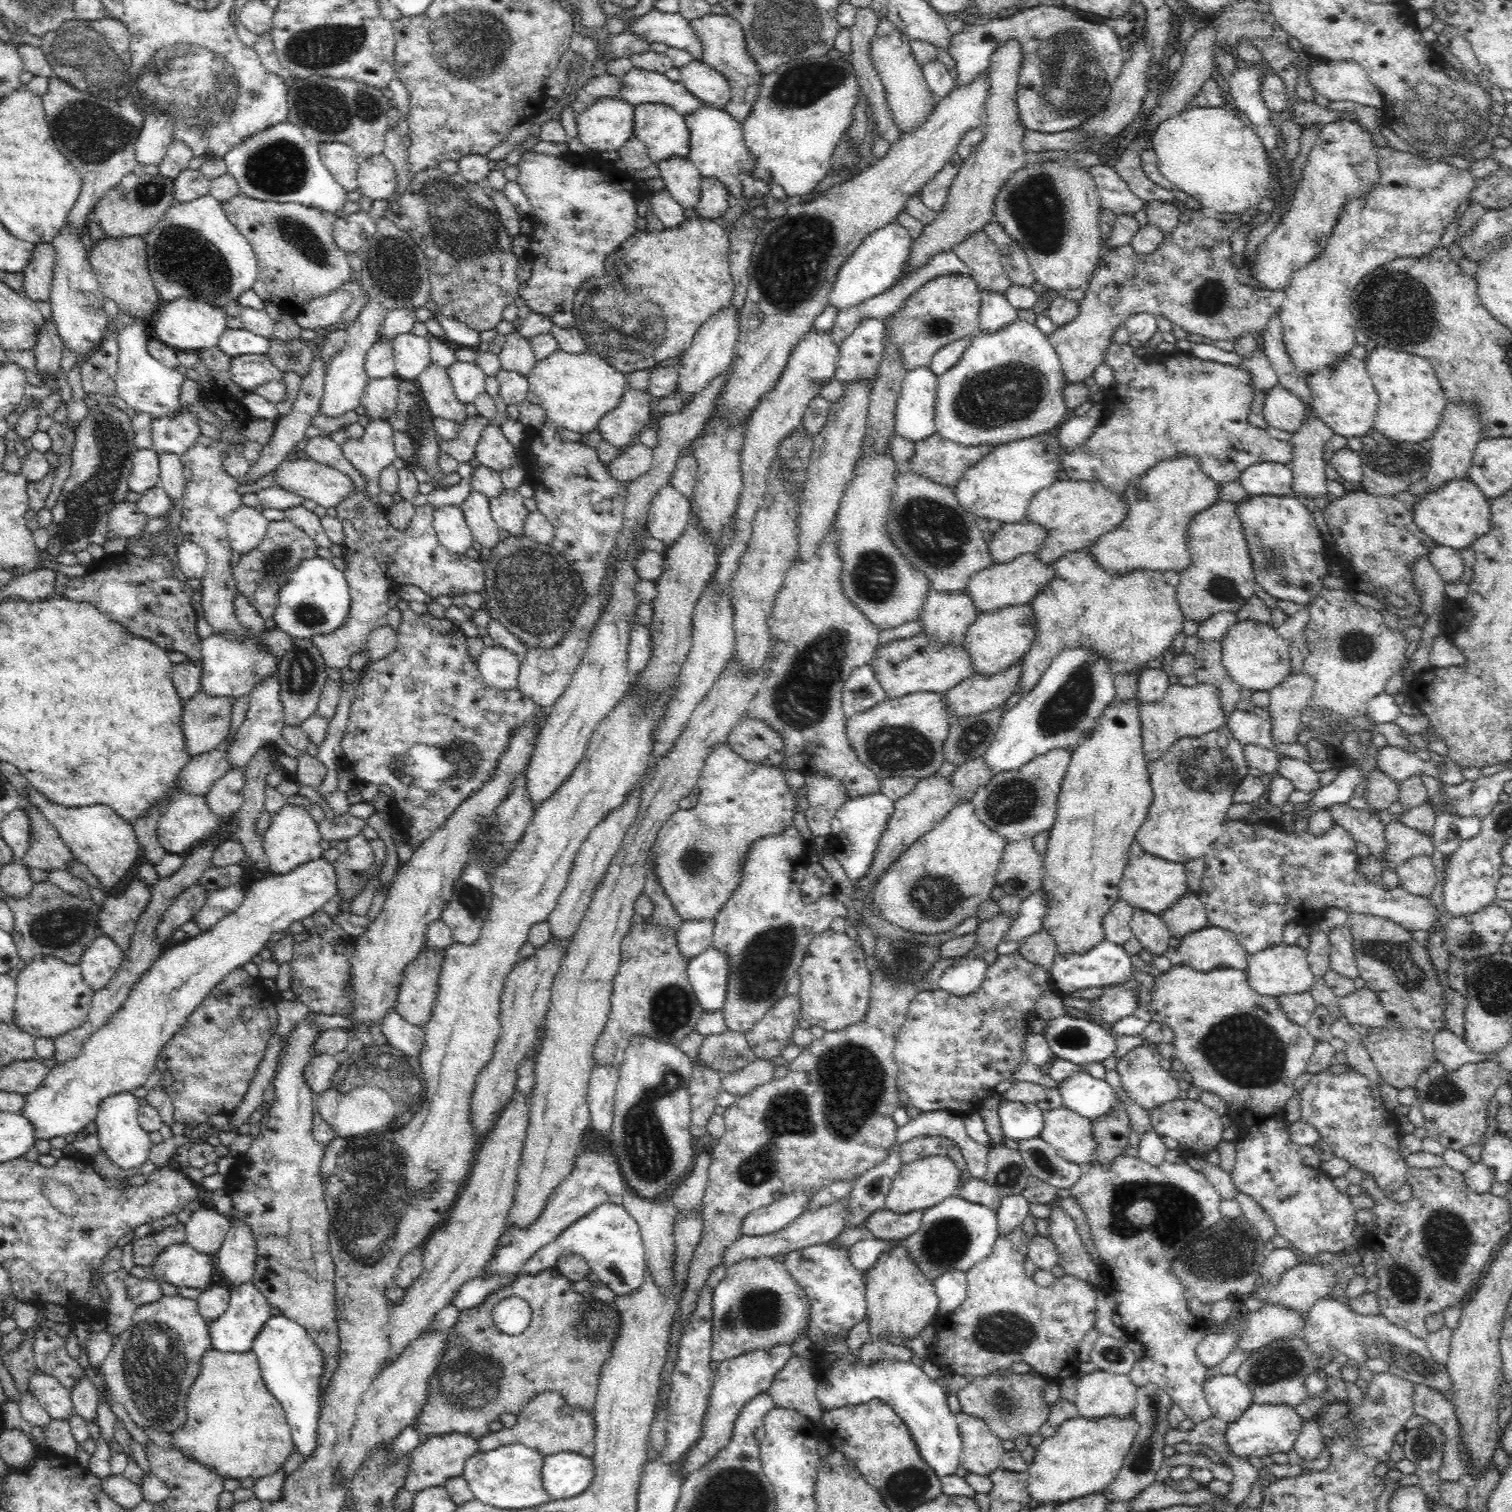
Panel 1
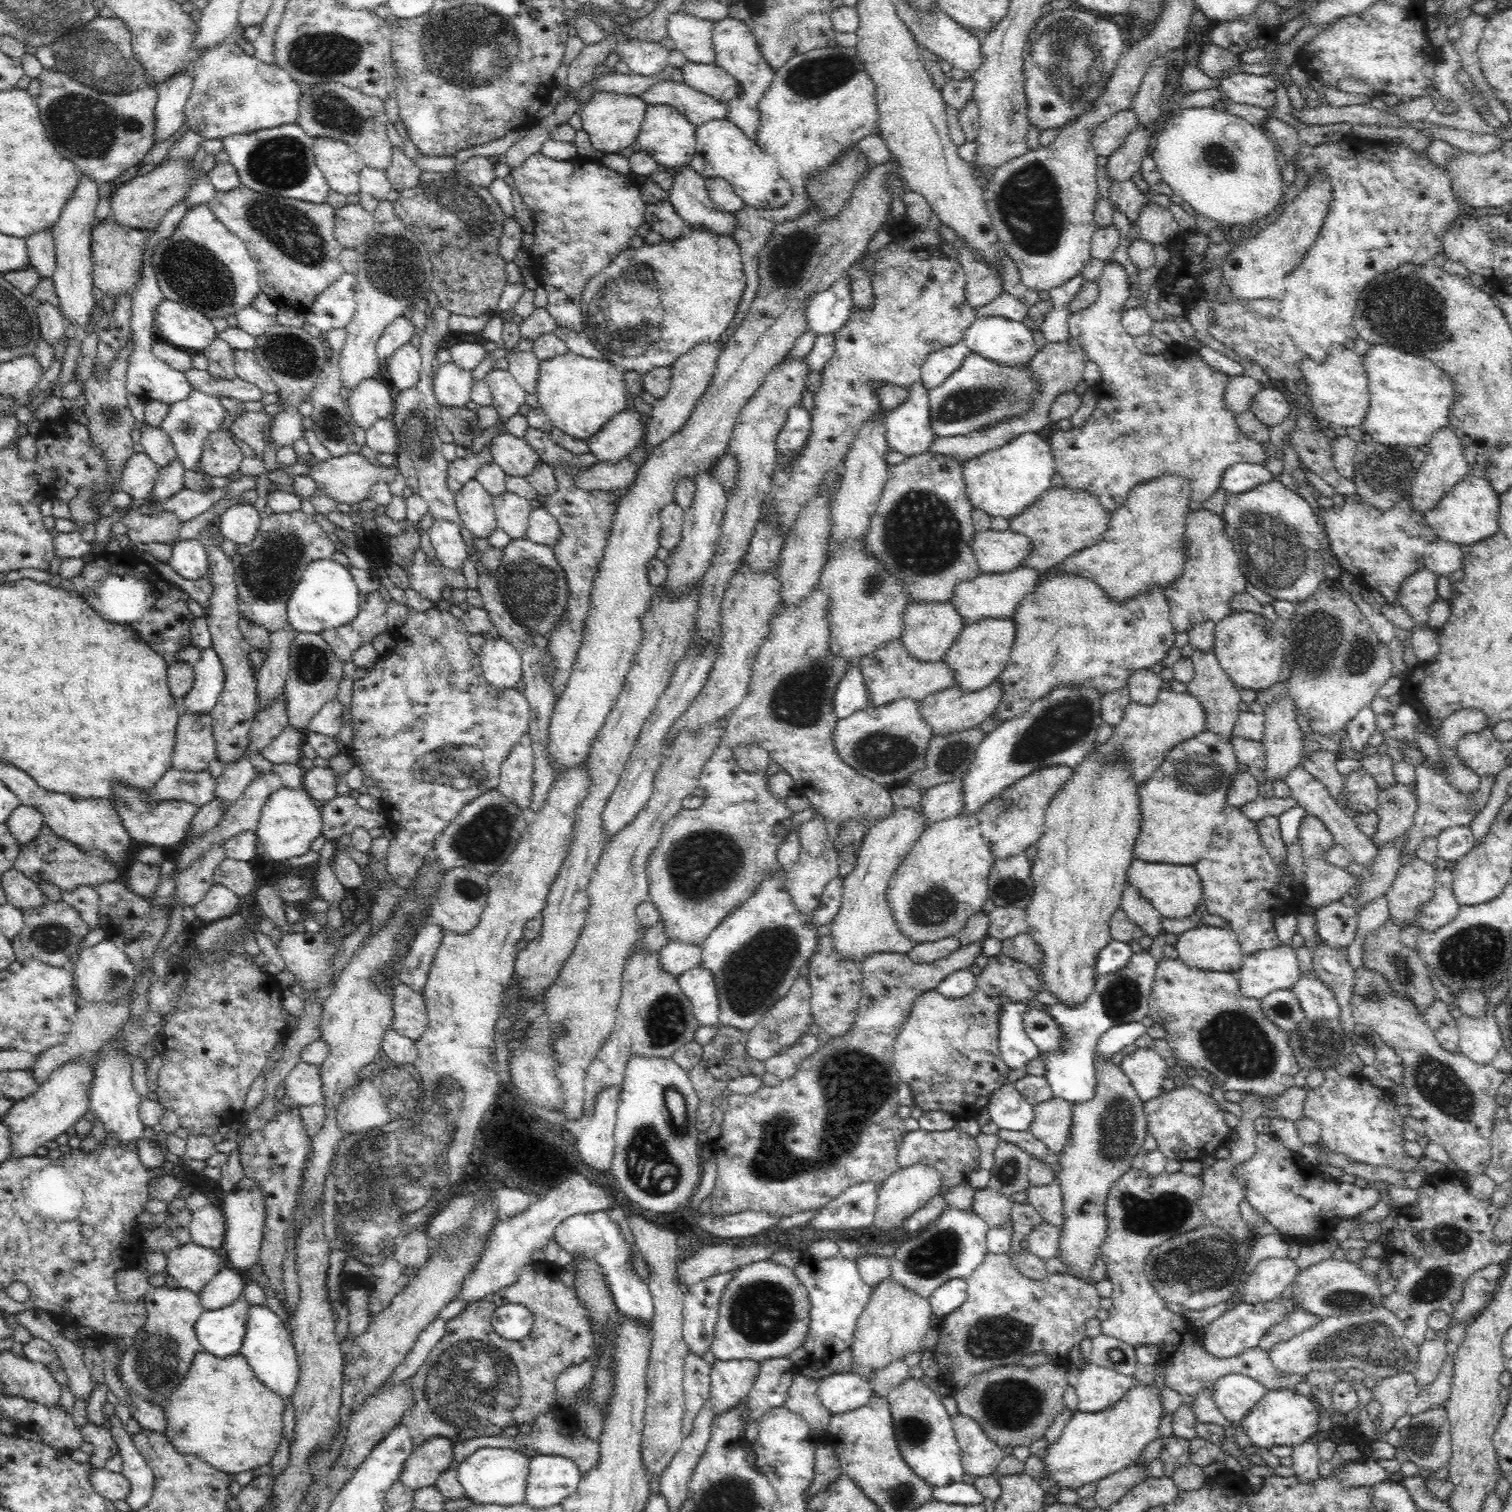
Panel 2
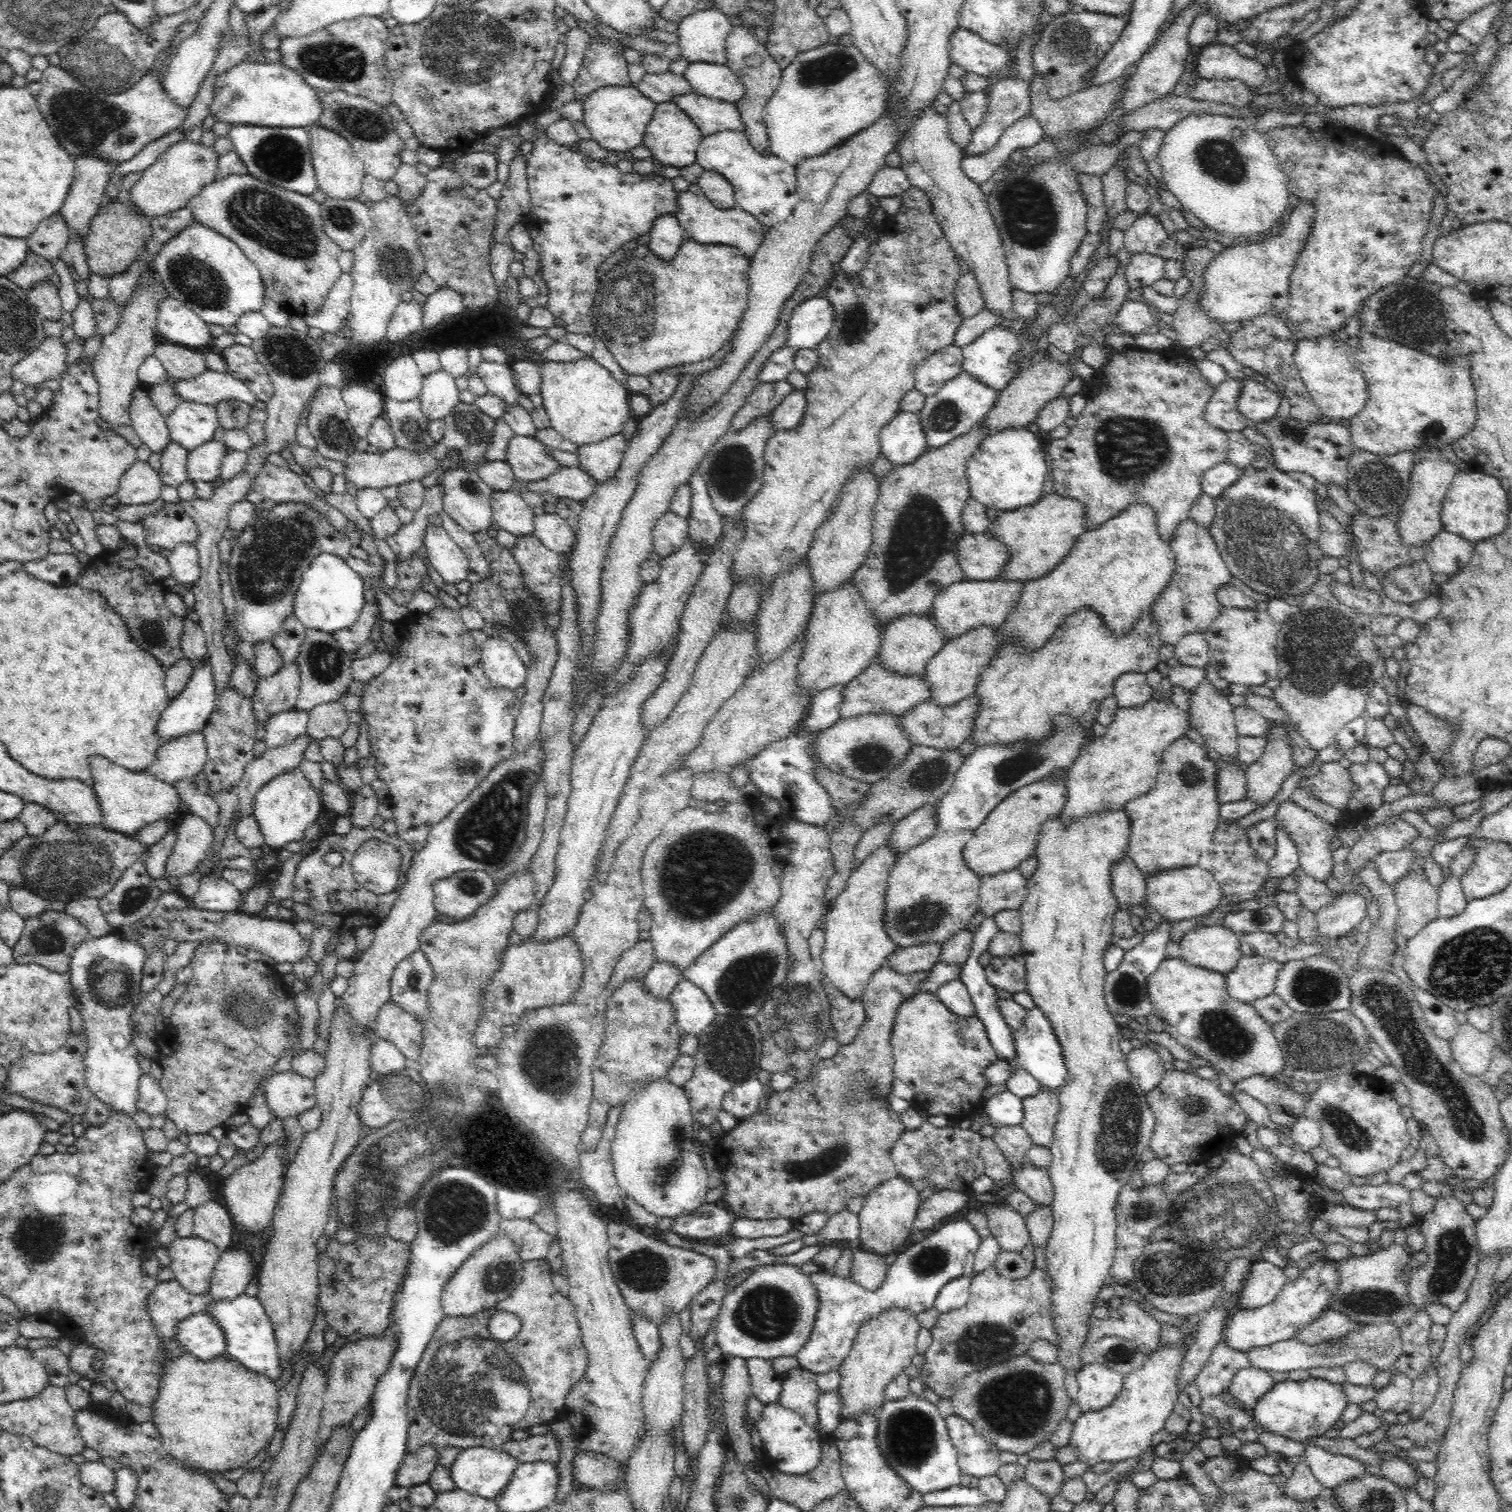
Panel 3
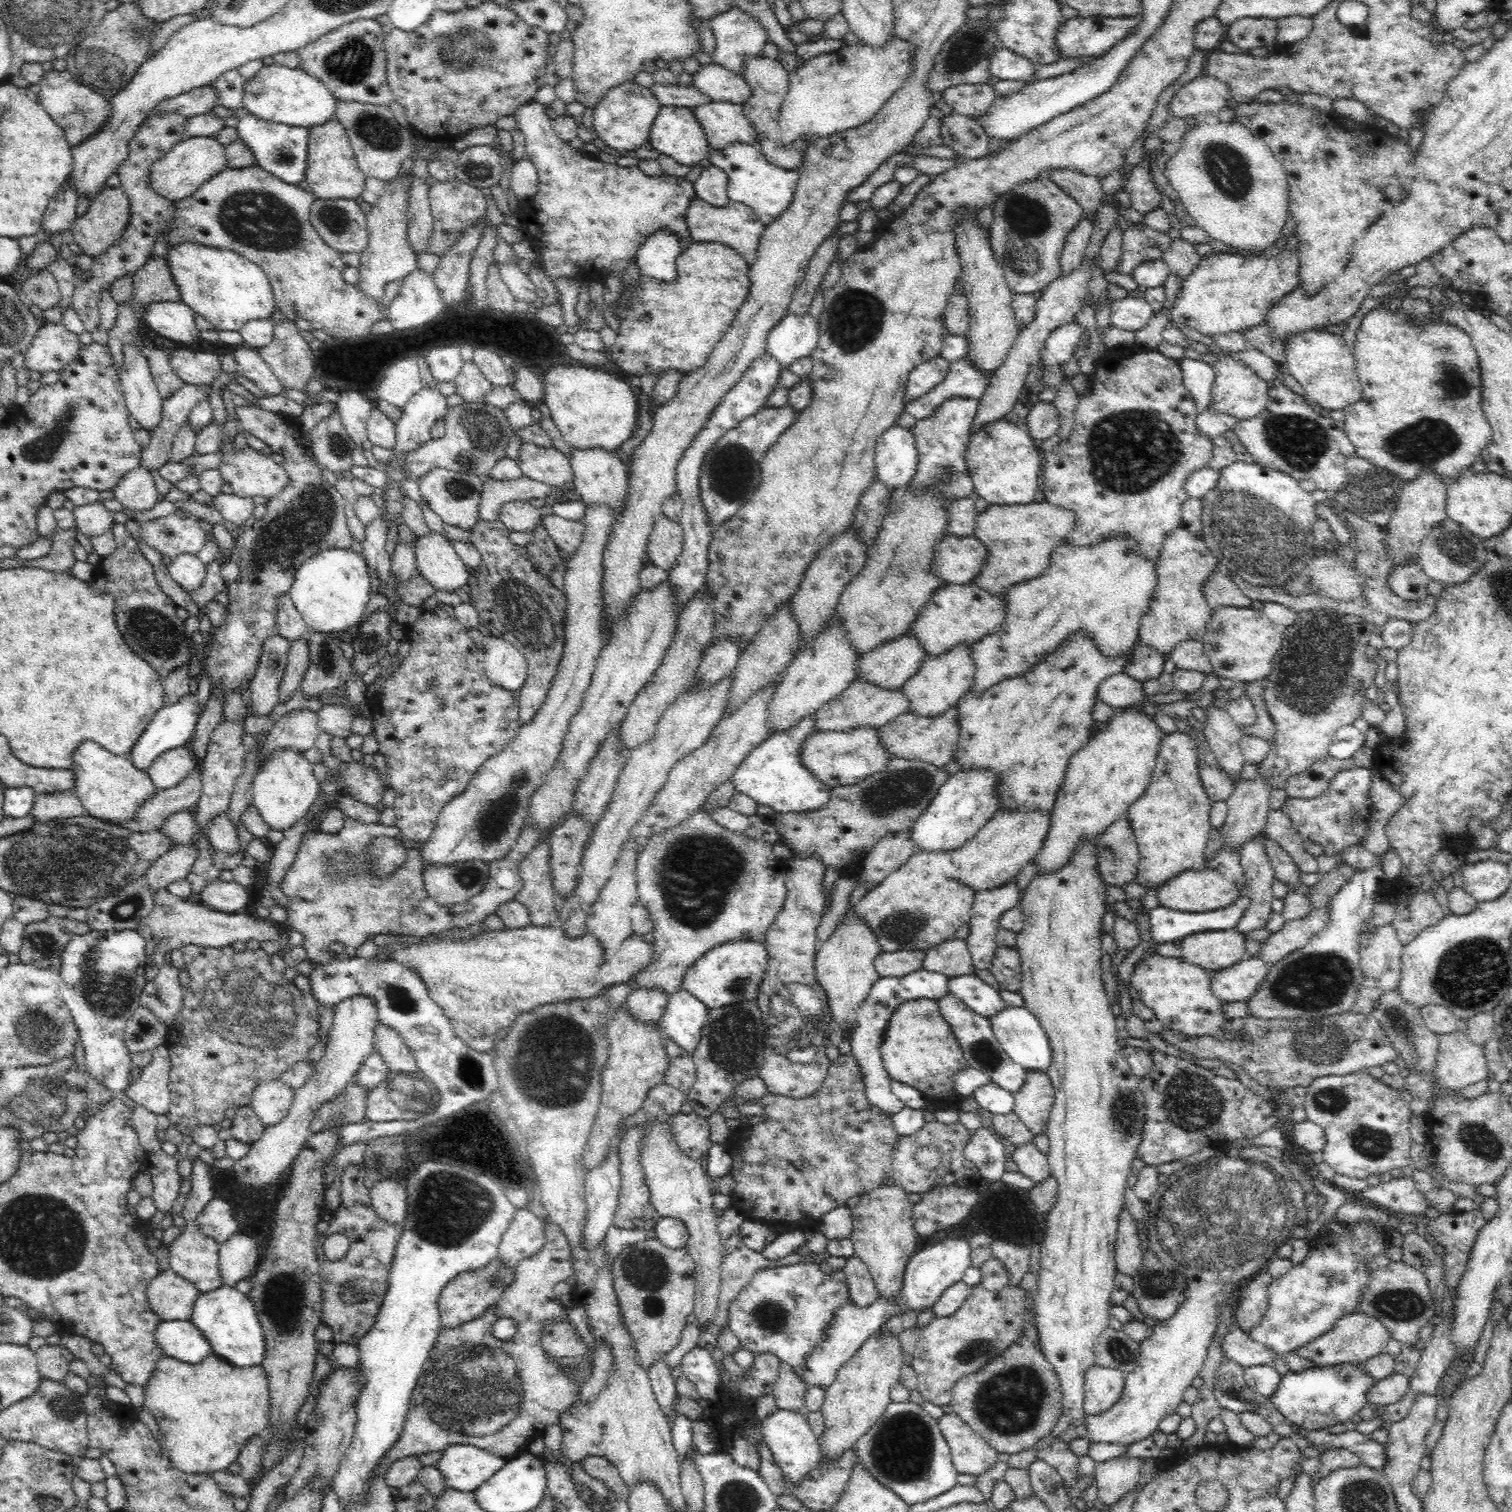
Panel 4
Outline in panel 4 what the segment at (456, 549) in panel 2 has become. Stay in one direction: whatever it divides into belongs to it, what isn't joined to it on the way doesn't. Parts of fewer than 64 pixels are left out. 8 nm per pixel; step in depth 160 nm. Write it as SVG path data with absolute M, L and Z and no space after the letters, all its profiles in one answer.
M432 531L429 535L421 536L415 541L415 557L417 574L428 579L428 583L440 592L454 592L467 584L471 570L456 555L453 545L450 545L446 537Z

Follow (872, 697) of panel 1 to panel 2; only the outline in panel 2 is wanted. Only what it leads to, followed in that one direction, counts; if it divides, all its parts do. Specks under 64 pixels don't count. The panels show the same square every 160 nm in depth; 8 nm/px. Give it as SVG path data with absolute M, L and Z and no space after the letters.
M859 665L850 666L844 672L839 684L836 684L832 706L837 721L848 718L858 710L869 708L868 693L866 693L866 685L864 685Z

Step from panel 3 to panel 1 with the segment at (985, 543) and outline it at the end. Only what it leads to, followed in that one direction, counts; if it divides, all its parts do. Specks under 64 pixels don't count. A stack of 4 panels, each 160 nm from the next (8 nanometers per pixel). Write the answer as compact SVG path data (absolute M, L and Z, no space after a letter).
M1020 522L1014 524L1003 523L986 542L992 564L1006 564L1018 555L1036 553L1042 547L1046 538L1046 531L1042 525Z

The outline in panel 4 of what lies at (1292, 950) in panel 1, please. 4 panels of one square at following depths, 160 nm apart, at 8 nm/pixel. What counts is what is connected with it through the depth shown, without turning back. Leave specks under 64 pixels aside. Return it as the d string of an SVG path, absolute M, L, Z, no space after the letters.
M1254 957L1242 959L1219 971L1211 971L1211 992L1223 1002L1244 1002L1259 988L1269 967Z

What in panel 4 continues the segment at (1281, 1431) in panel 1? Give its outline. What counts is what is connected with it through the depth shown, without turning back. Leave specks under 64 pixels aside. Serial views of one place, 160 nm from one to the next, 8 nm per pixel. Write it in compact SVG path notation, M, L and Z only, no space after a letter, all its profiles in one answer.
M1360 1364L1313 1366L1286 1373L1270 1399L1288 1423L1306 1430L1329 1429L1351 1419L1367 1406L1367 1394L1375 1384L1376 1380L1362 1370Z

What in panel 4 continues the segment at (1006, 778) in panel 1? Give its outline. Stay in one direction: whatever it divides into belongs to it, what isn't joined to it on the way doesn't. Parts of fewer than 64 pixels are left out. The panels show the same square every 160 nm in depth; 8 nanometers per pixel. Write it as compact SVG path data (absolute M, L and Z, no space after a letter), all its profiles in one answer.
M996 811L966 844L952 852L952 870L976 892L1014 882L1024 866L1043 848L1050 826L1050 813L1042 811Z

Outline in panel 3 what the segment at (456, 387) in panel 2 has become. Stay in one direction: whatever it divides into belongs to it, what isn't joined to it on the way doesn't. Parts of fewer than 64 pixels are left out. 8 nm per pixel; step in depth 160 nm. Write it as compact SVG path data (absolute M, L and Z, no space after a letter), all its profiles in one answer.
M438 370L423 378L423 386L418 394L420 411L426 421L445 420L460 402L456 382L446 372Z

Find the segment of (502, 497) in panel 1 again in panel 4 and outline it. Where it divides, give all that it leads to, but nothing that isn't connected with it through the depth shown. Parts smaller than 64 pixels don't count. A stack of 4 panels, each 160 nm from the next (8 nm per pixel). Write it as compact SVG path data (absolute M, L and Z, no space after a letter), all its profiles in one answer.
M512 501L502 506L499 521L505 524L509 532L526 532L534 530L541 518L538 509L528 501Z

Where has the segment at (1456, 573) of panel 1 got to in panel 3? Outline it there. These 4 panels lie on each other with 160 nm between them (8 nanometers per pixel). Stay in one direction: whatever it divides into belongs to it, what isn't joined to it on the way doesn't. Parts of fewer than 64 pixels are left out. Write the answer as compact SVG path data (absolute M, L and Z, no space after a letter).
M1441 530L1436 536L1423 542L1424 556L1432 574L1454 576L1464 568L1473 555L1474 542L1460 534Z

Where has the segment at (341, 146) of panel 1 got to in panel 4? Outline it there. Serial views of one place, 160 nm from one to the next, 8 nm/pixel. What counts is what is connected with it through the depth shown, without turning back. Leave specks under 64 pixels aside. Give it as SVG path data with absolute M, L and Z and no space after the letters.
M335 115L326 124L309 127L304 180L318 199L355 199L363 193L365 174L360 170L349 134Z

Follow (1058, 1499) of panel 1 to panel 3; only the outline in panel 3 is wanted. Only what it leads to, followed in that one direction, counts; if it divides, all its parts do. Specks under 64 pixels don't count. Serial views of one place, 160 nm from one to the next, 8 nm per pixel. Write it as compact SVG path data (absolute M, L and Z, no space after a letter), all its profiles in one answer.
M1182 1317L1178 1328L1184 1338L1177 1344L1160 1346L1145 1353L1142 1366L1123 1376L1120 1394L1106 1407L1099 1411L1082 1413L1072 1426L1070 1444L1080 1452L1078 1458L1088 1466L1098 1462L1122 1462L1134 1458L1150 1446L1150 1440L1158 1430L1165 1426L1166 1419L1173 1411L1181 1391L1177 1385L1178 1373L1187 1346L1196 1340L1198 1325Z

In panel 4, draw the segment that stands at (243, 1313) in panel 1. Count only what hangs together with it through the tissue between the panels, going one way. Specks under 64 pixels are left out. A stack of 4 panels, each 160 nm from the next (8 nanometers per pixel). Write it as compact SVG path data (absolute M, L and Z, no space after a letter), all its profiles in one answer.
M166 1320L156 1328L157 1346L163 1356L170 1356L186 1364L198 1364L213 1354L211 1344L187 1320Z

